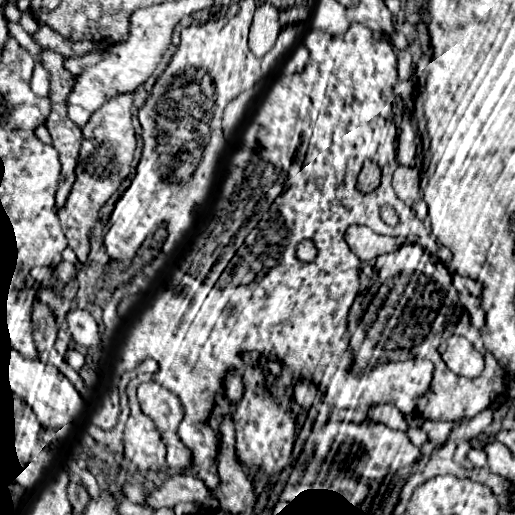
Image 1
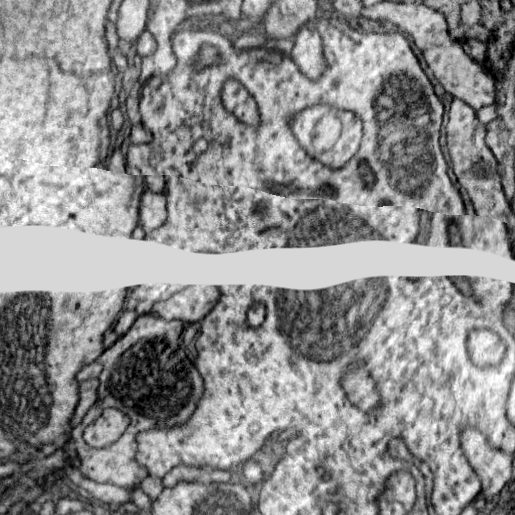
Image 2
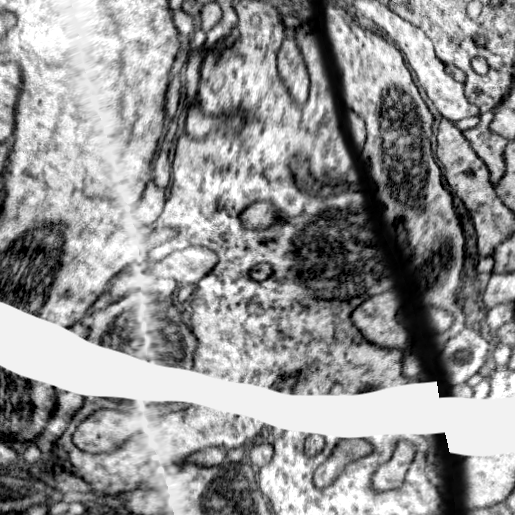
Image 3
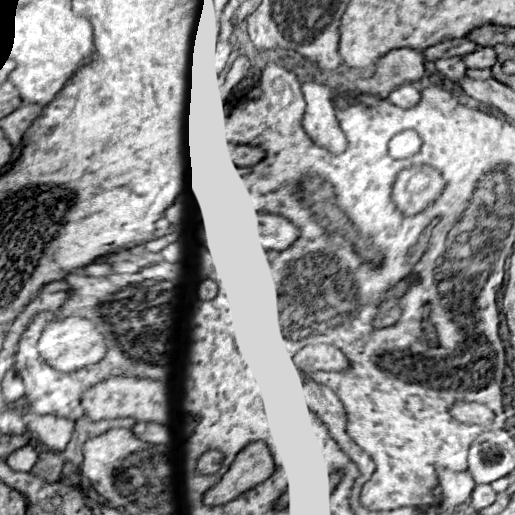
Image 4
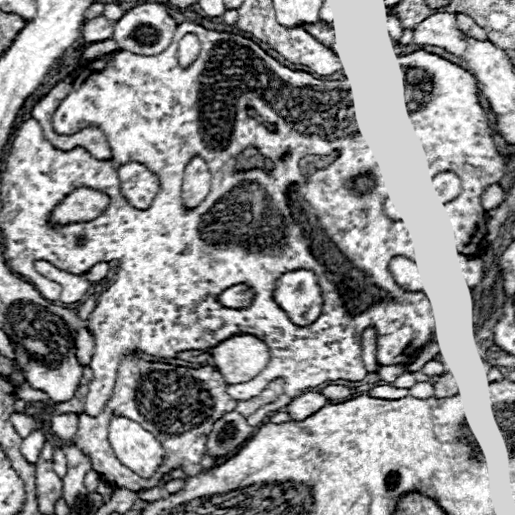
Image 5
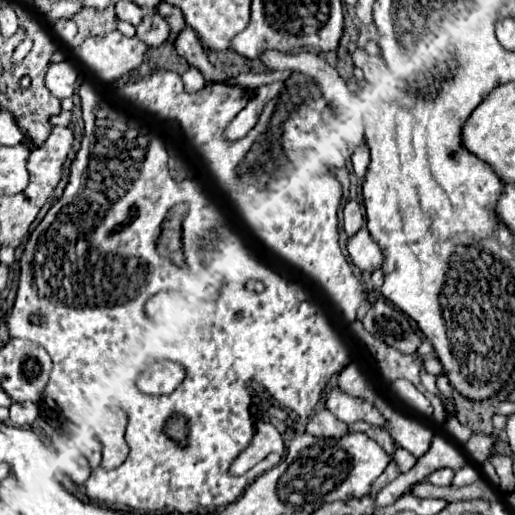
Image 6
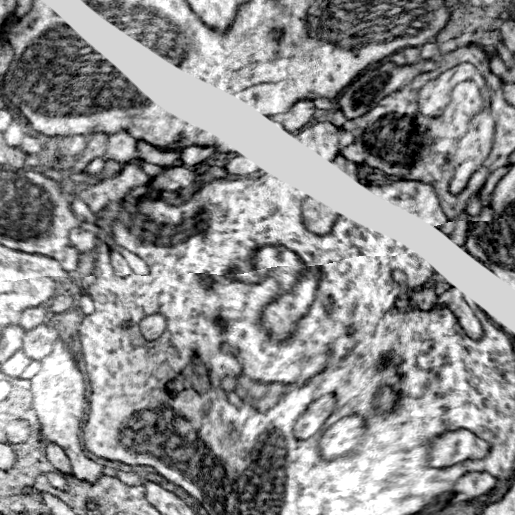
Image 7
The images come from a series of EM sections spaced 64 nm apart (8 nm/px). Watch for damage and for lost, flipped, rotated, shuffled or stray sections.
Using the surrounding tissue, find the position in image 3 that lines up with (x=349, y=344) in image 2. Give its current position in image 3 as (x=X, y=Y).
(x=369, y=286)

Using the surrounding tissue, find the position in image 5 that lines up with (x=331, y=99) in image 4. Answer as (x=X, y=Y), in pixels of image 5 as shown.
(x=471, y=254)

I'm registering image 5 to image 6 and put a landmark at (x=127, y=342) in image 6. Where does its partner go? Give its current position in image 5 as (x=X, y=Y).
(x=165, y=135)

